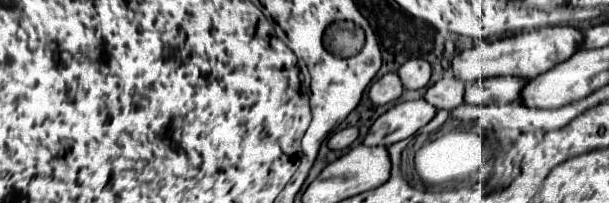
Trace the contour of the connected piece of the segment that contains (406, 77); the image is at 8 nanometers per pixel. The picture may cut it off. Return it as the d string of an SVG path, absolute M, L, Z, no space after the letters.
M409 59L399 67L399 77L405 85L405 89L421 89L429 83L431 77L431 65L425 59Z

